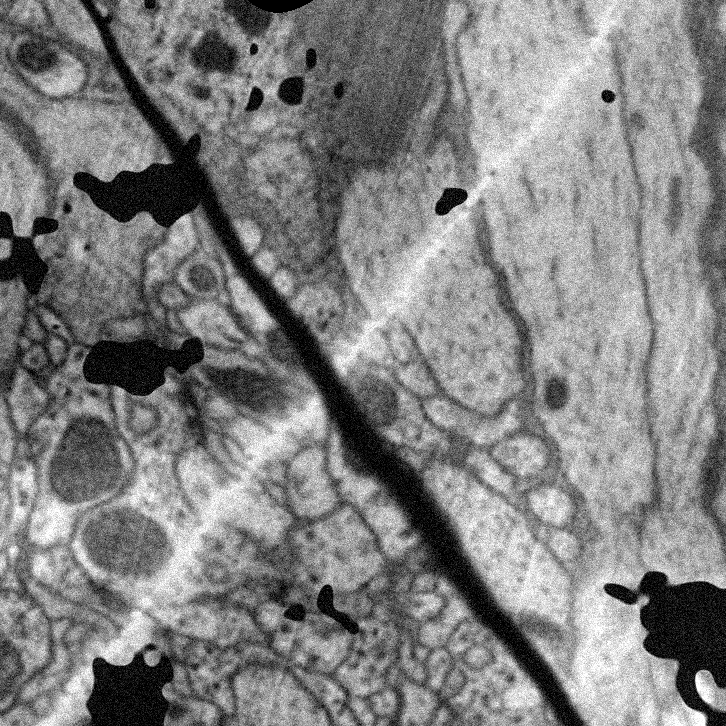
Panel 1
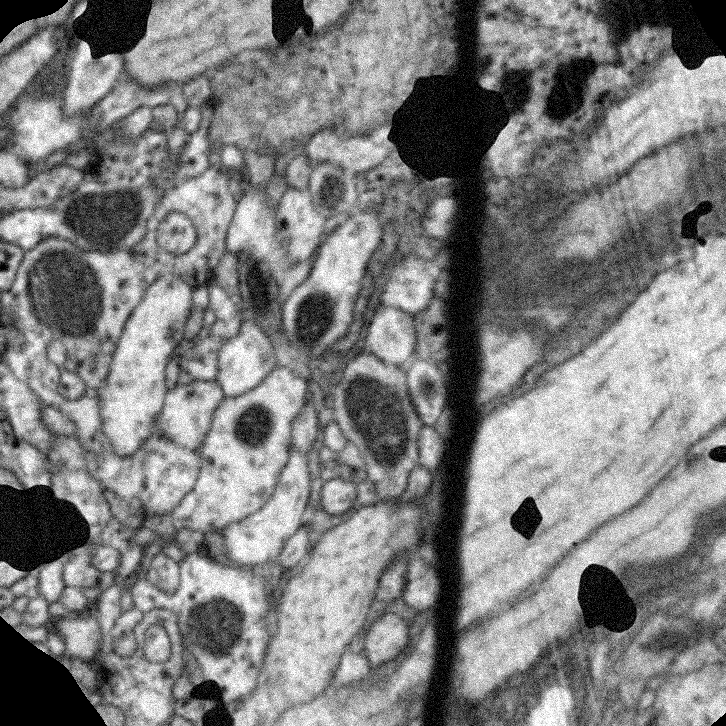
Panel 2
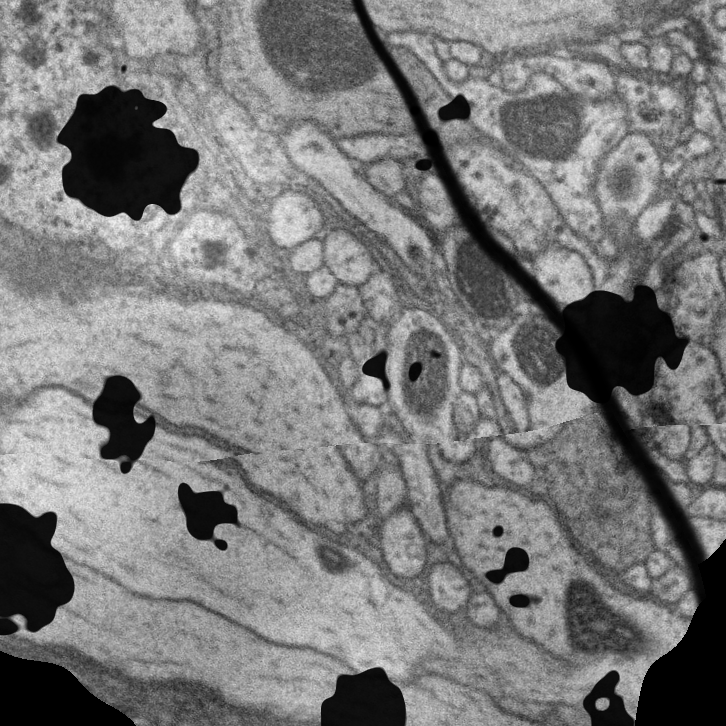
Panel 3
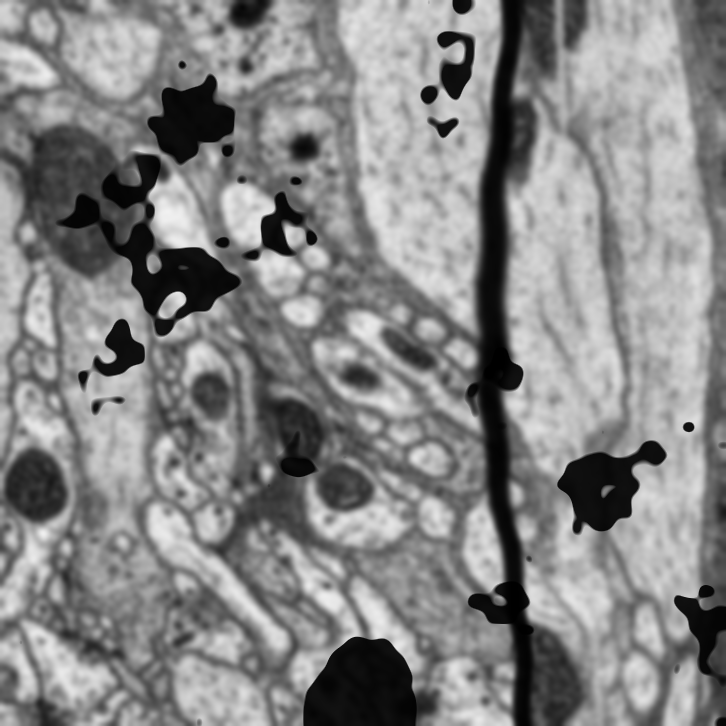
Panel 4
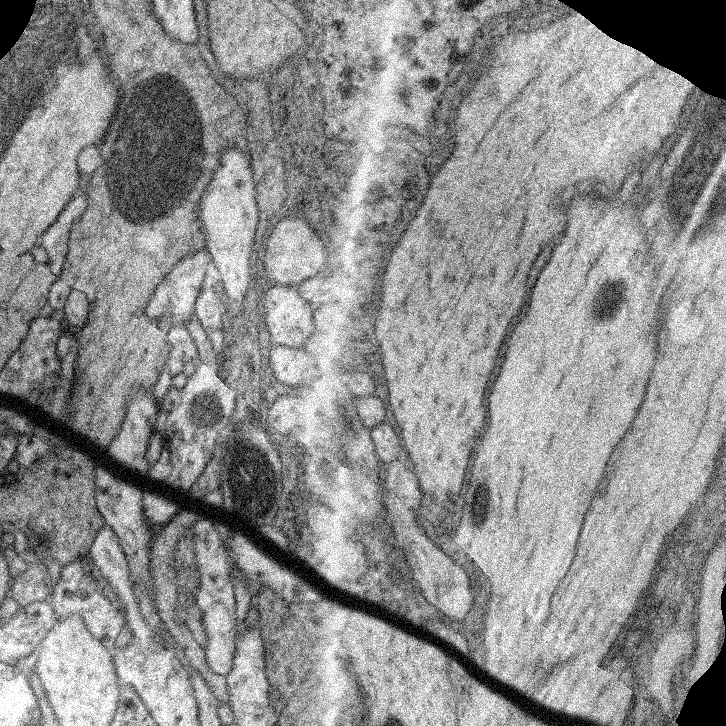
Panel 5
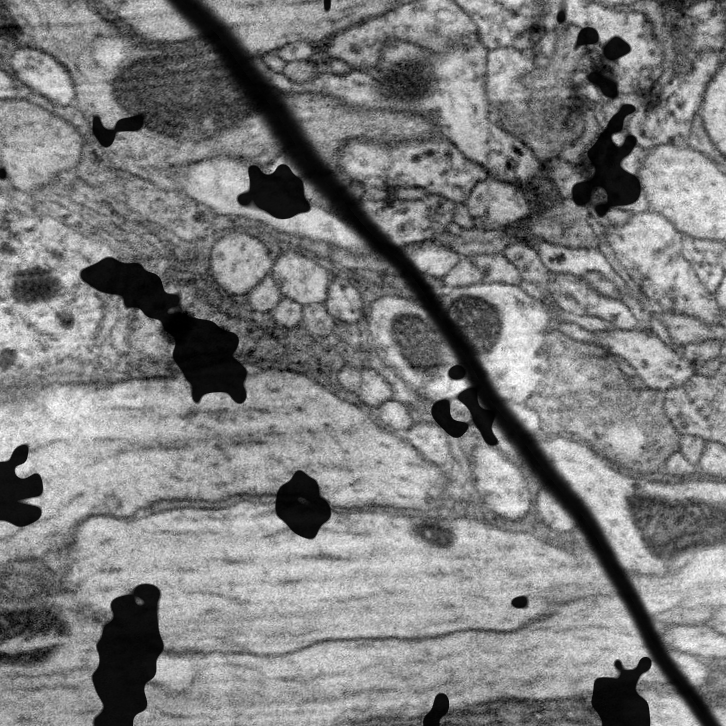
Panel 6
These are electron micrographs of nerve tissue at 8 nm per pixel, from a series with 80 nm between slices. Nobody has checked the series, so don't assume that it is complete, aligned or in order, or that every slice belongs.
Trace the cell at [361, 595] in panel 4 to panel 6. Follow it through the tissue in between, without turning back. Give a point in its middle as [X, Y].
[661, 371]

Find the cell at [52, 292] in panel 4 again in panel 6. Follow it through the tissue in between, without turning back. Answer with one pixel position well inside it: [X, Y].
[449, 88]

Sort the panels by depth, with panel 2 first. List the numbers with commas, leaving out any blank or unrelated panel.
2, 1, 3, 6, 5, 4

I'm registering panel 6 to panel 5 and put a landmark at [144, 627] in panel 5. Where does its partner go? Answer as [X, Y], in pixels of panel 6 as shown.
[615, 234]

